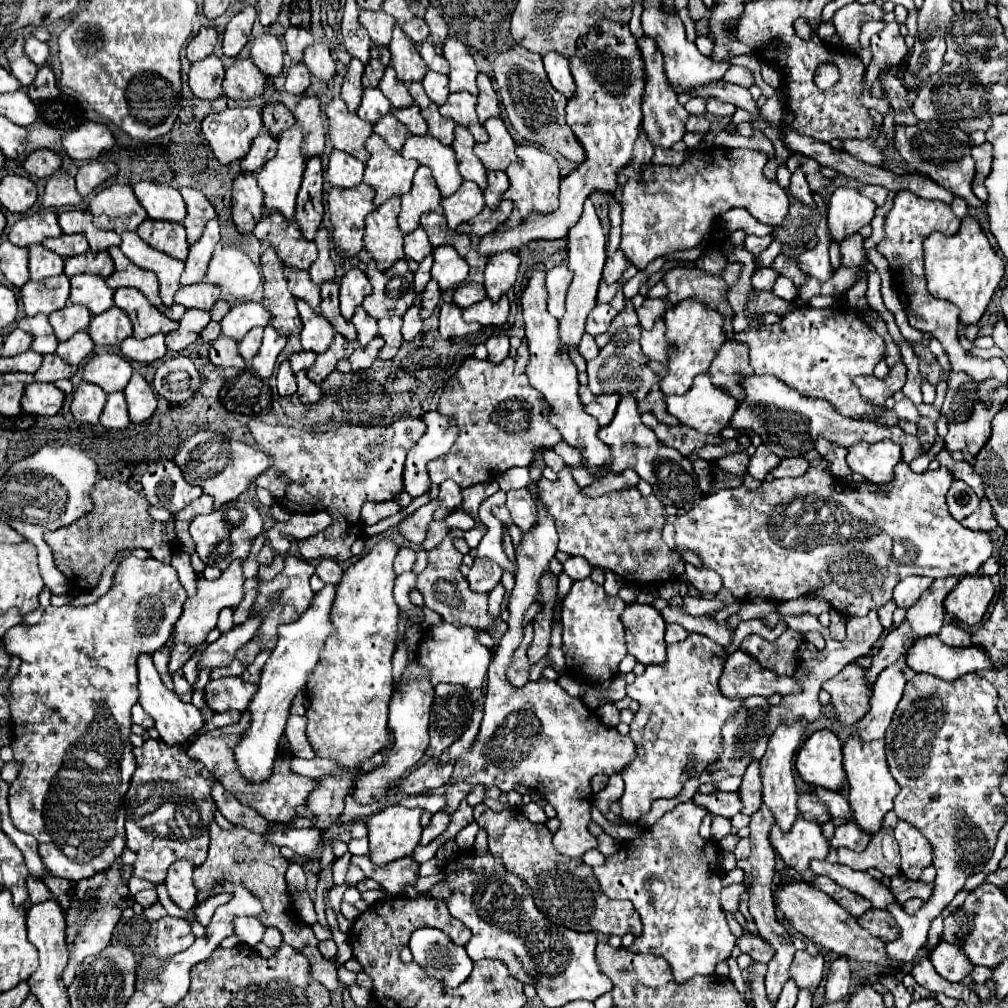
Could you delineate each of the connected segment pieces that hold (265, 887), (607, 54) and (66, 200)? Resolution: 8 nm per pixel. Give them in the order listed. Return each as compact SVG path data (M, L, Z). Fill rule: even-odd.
M212 820L208 858L204 860L204 864L200 864L196 868L194 878L196 878L198 890L208 890L210 886L220 882L220 876L224 876L224 872L238 874L244 882L244 888L248 888L250 892L256 892L256 896L260 896L260 900L264 904L262 924L264 926L276 926L284 936L284 944L290 944L292 948L296 948L298 952L302 952L310 960L314 978L320 984L324 984L328 990L334 990L338 986L336 968L326 958L322 958L322 954L318 950L318 940L314 938L312 928L308 924L304 924L302 920L294 920L296 912L290 904L290 896L286 892L286 880L284 880L286 868L288 868L288 860L280 854L278 846L268 844L260 834L254 834L254 832L240 828L240 826L234 826L232 830L224 830Z
M600 18L586 36L578 40L576 54L570 58L570 70L576 82L576 92L566 104L566 122L572 126L578 140L584 144L588 152L588 160L584 160L574 172L570 172L560 182L560 206L550 214L532 212L528 218L520 220L516 226L508 226L488 236L480 238L478 256L480 260L488 260L492 254L500 250L514 250L520 244L528 244L530 240L560 240L566 236L568 228L576 224L582 212L584 200L594 192L614 192L616 190L616 172L632 162L632 146L638 140L640 124L642 124L642 98L644 98L644 60L638 50L636 38L630 32L628 24ZM622 48L628 50L630 56L622 56Z
M56 172L48 178L46 188L44 188L44 196L42 196L42 204L46 208L60 208L60 206L74 206L80 204L82 196L78 194L76 186L74 186L74 178L64 174L64 172Z

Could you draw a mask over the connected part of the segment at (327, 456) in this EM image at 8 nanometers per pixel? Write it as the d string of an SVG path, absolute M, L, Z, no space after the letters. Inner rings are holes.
M250 418L248 428L256 446L272 460L268 470L256 478L256 486L270 490L288 512L328 510L332 516L330 528L298 542L302 558L332 558L340 562L352 556L350 546L362 534L358 520L362 504L386 502L404 490L402 470L406 454L426 432L426 424L420 418L400 418L390 426L340 426L330 432L304 432Z

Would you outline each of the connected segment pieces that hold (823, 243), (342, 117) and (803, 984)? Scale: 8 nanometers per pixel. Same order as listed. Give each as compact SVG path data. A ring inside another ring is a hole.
M820 220L818 224L818 230L816 230L816 236L818 236L818 244L812 248L812 250L804 250L800 256L798 256L798 268L802 272L806 272L808 276L814 276L818 278L820 282L826 282L832 278L834 270L832 270L832 264L828 260L828 246L832 242L830 234L828 234L828 226L826 226L826 220Z
M332 98L326 104L324 114L328 118L328 134L332 146L356 156L362 162L368 162L370 154L366 152L364 142L374 132L374 126L362 120L356 112L350 112L342 98Z
M796 950L790 972L792 972L792 978L796 980L798 988L812 988L812 992L816 992L816 988L822 980L822 972L824 972L822 954L812 956L806 950Z

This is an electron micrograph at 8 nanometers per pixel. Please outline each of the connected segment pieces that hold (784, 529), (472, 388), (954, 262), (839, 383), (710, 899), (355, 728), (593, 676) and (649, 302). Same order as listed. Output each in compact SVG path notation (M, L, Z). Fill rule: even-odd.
M825 458L812 461L812 468L800 478L764 480L756 490L740 486L704 496L692 510L676 518L676 546L696 554L700 558L700 570L718 572L724 582L722 588L740 602L756 598L784 602L818 594L846 618L866 616L872 608L890 602L894 586L904 576L918 574L936 580L974 574L990 558L992 540L988 532L962 528L948 512L946 495L954 480L948 468L940 466L938 470L914 474L910 466L902 462L896 466L894 480L888 484L888 494L880 496L874 492L878 488L876 484L856 490L835 479Z
M512 356L500 364L466 358L456 372L456 378L446 386L438 412L448 414L458 422L460 436L446 456L428 464L432 484L442 484L452 478L462 488L468 488L474 482L484 482L484 478L504 474L508 468L528 466L534 450L548 450L562 442L558 428L550 424L552 410L548 402L530 386L526 374L514 374L514 364L516 360Z
M966 216L954 236L944 236L940 232L930 234L924 240L924 256L928 292L934 298L944 298L956 304L960 308L962 324L978 324L996 288L1000 286L1000 280L1004 278L1004 262L990 246L980 224L972 216Z
M794 308L782 316L778 324L754 324L746 332L736 334L736 340L750 346L750 366L754 374L774 374L804 396L832 402L850 418L860 418L864 414L880 416L886 412L884 406L874 406L864 400L858 386L854 386L856 376L872 374L874 366L886 358L886 344L870 324L852 318L844 308Z
M692 802L678 804L672 812L664 814L654 826L640 828L634 840L622 842L616 854L608 856L602 866L594 868L594 876L598 878L600 888L604 888L604 894L614 900L630 900L642 918L644 930L634 940L630 950L640 954L662 956L670 964L672 974L678 982L686 982L696 974L714 974L716 964L720 960L730 958L736 944L736 936L728 928L720 906L720 892L724 888L720 850L714 840L700 836L700 824L704 814L704 808L696 808L696 804Z
M382 536L380 542L362 556L362 560L354 562L344 572L344 580L336 586L336 598L330 612L336 632L326 640L324 652L306 684L310 700L310 708L306 712L306 736L318 756L328 756L340 764L348 764L348 768L358 768L362 760L372 758L390 740L388 702L392 696L392 654L396 650L398 636L398 604L394 602L392 592L396 580L392 564L396 554L398 544L392 540L392 536Z
M590 578L574 582L562 608L562 650L566 666L574 674L580 674L592 684L602 684L618 674L618 664L626 656L624 626L620 622L624 608L626 604L618 596L608 596L604 588L594 584Z
M646 298L642 308L636 308L640 326L644 330L654 328L654 324L664 318L664 312L668 310L668 306L670 306L670 302L666 298Z

